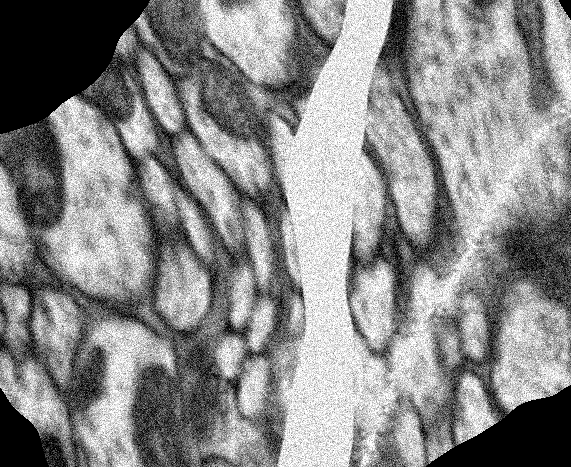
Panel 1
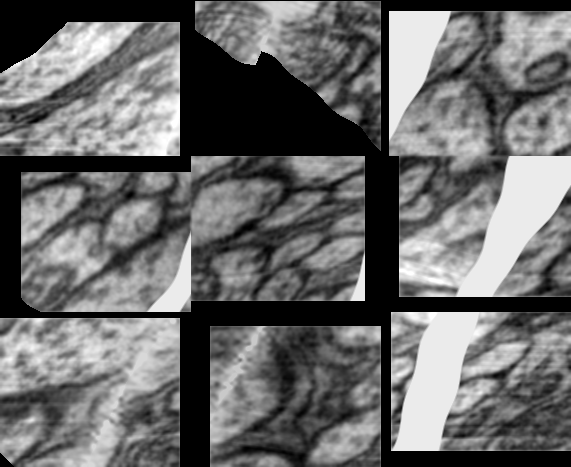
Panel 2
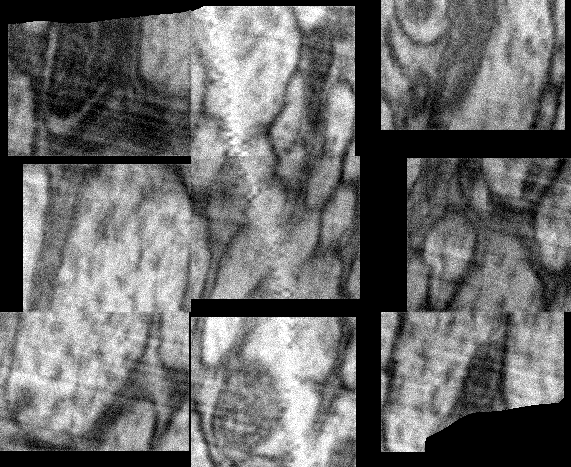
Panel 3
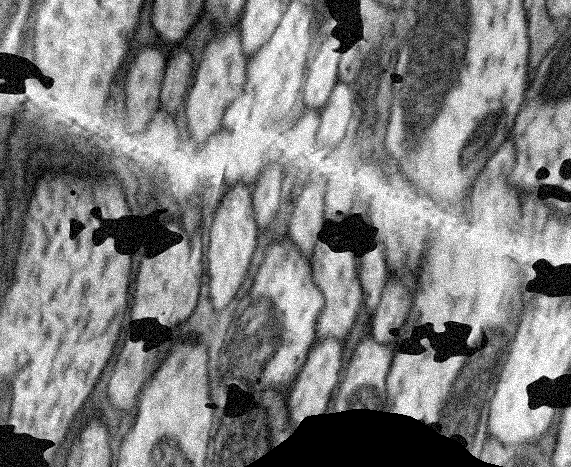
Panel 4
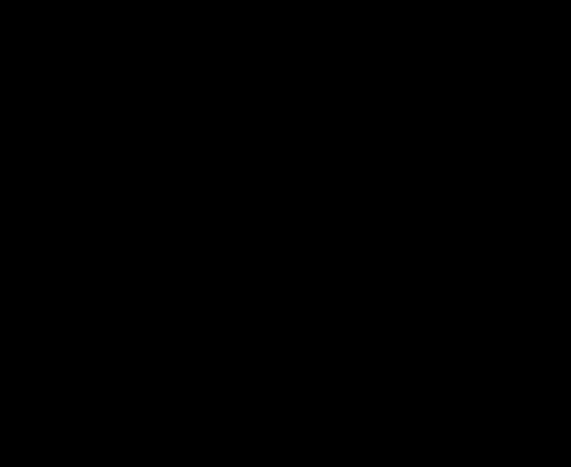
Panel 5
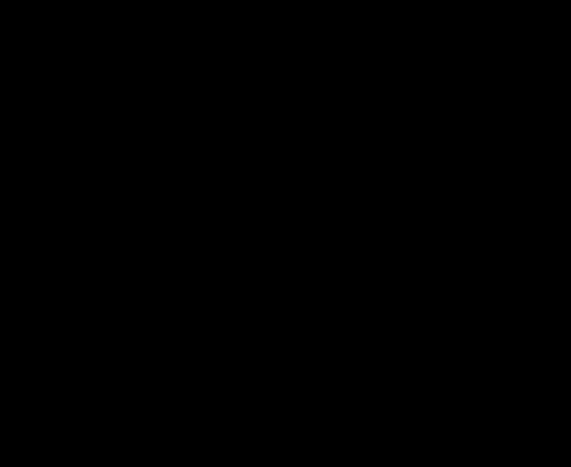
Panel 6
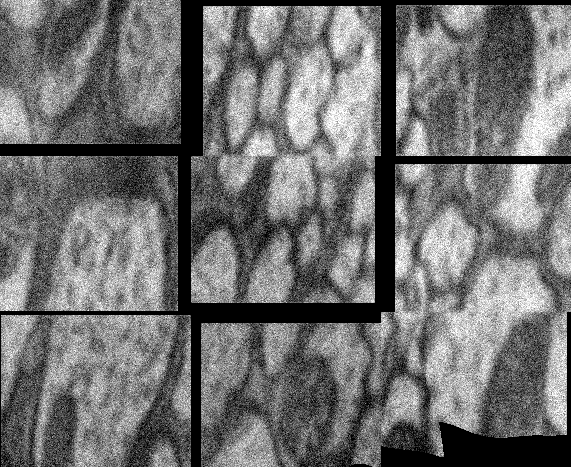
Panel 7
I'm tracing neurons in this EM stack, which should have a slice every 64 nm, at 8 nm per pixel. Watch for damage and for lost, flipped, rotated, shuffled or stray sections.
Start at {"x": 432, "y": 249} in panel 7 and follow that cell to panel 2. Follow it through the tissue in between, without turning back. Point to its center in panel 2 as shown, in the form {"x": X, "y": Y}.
{"x": 452, "y": 44}

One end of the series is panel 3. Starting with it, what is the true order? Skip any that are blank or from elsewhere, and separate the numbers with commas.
3, 2, 1, 4, 7

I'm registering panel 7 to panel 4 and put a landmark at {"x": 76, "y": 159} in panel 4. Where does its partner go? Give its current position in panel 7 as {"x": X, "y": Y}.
{"x": 111, "y": 171}

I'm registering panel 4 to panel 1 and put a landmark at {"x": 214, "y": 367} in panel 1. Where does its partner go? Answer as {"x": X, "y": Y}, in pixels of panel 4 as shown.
{"x": 351, "y": 102}

